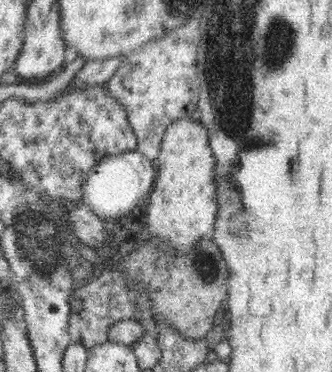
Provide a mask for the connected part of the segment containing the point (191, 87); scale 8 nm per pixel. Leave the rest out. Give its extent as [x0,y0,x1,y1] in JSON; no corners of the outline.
[104,20,201,161]

